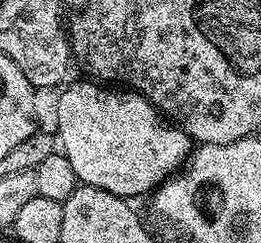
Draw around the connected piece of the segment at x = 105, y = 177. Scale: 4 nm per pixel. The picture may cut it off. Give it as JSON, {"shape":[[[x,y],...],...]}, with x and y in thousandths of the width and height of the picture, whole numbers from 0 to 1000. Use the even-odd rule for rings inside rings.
{"shape":[[[276,333],[238,374],[245,387],[211,436],[211,519],[226,531],[218,584],[234,626],[264,658],[264,675],[280,675],[280,708],[322,765],[368,765],[490,823],[517,823],[529,798],[575,802],[598,765],[613,765],[632,737],[674,712],[732,646],[739,576],[693,523],[659,510],[613,469],[602,440],[548,387],[330,333]]]}

